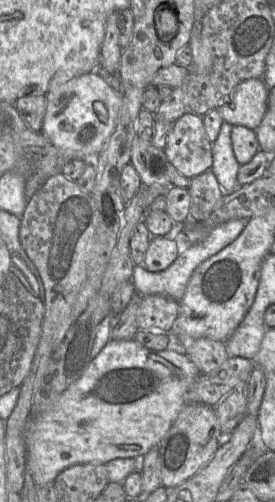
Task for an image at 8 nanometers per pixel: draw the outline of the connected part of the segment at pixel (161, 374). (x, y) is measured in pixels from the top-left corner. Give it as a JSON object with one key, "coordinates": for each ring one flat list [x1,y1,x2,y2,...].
{"coordinates":[[110,340,101,352,89,363,85,372,79,379,73,382,58,398,56,403,45,413,31,419,25,432,25,445,27,449,27,466,30,469,33,480,37,486,53,483,57,475,64,469,84,463,103,463,116,458,135,458,145,456,152,448,158,447,160,441,168,433,180,412,186,406,185,393,200,374,194,362,182,349,166,349,155,351,133,340]]}

